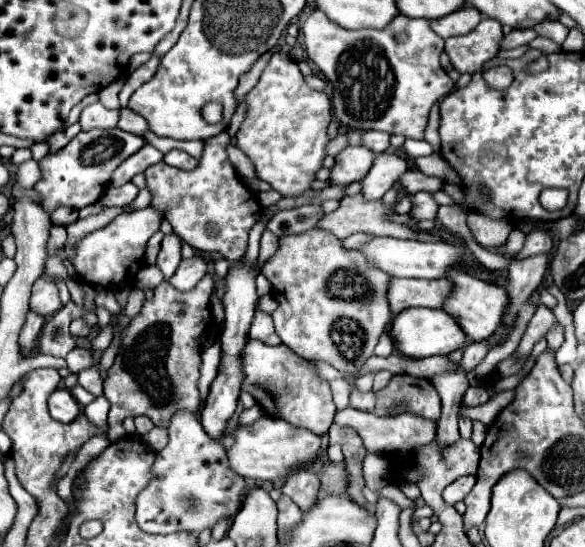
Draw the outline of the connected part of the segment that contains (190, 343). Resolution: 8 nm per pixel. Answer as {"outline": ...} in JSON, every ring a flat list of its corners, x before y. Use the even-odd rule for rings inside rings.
{"outline":[[207,274,191,292,179,292,169,282,161,282,153,292,153,300,145,302,127,326,115,364,109,368,109,378,103,384,105,398,111,402,107,416,111,443,125,436,122,422,127,416,147,416,155,426,167,428,175,412,191,410,197,414,201,408,197,386,201,356,197,346,199,336,211,322,209,298,213,294,213,276]]}

